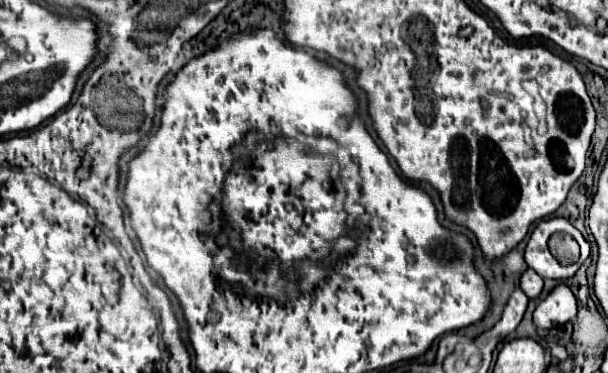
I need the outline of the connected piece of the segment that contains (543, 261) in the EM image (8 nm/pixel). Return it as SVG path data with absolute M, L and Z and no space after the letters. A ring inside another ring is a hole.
M552 217L552 219L544 219L540 221L530 239L528 239L528 245L526 245L526 251L524 251L524 259L528 263L530 269L534 269L542 279L568 279L572 277L578 267L586 261L586 257L590 255L590 245L586 243L586 239L582 237L582 233L568 221L568 219L562 219L562 217ZM556 231L566 231L570 233L574 239L578 239L578 245L582 247L582 255L580 255L580 261L574 263L574 265L568 265L568 267L562 267L548 251L548 237Z

